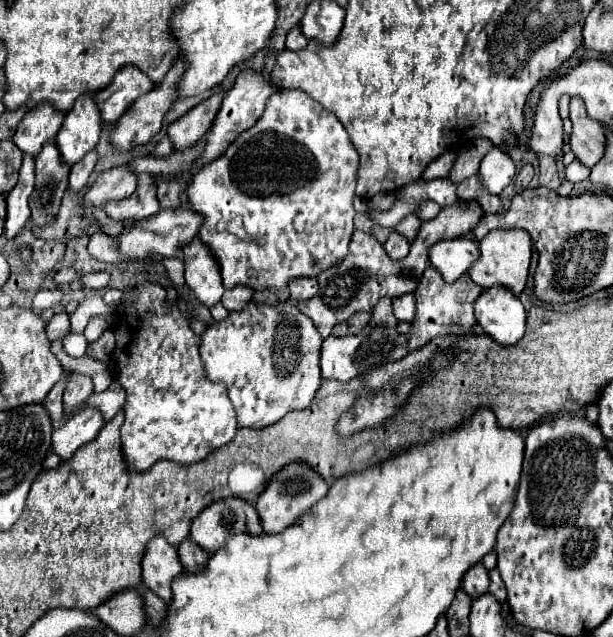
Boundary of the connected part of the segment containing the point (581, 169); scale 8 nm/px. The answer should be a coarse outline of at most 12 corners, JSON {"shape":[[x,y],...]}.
{"shape":[[579,160],[565,168],[565,180],[577,184],[589,178]]}

